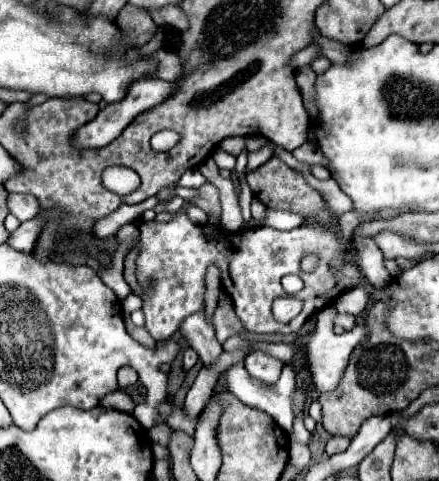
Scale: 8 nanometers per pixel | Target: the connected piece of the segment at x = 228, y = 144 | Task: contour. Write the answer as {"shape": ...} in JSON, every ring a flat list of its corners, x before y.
{"shape":[[235,136,235,138,225,138,221,146,223,146,225,152,237,156,237,154,243,150,243,138,239,138,239,136]]}

